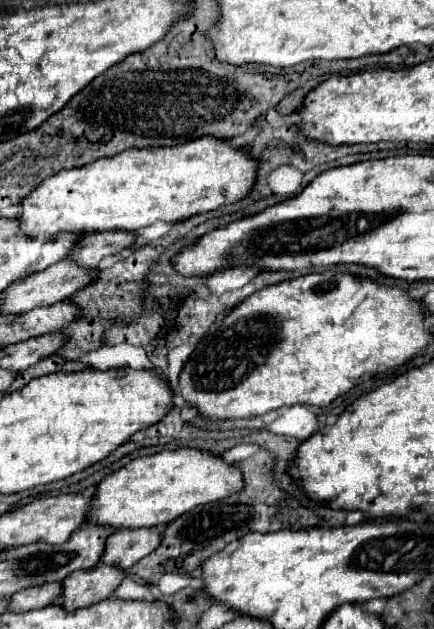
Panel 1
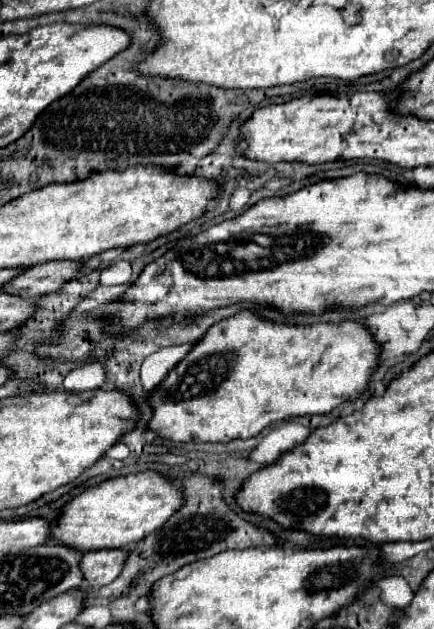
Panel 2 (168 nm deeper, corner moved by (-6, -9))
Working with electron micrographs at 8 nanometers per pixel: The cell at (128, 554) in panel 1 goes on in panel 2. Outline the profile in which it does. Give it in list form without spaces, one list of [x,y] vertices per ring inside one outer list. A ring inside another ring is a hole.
[[[124,549],[88,551],[80,561],[80,569],[90,587],[102,587],[120,575],[124,569],[124,559],[128,559],[128,551]]]

